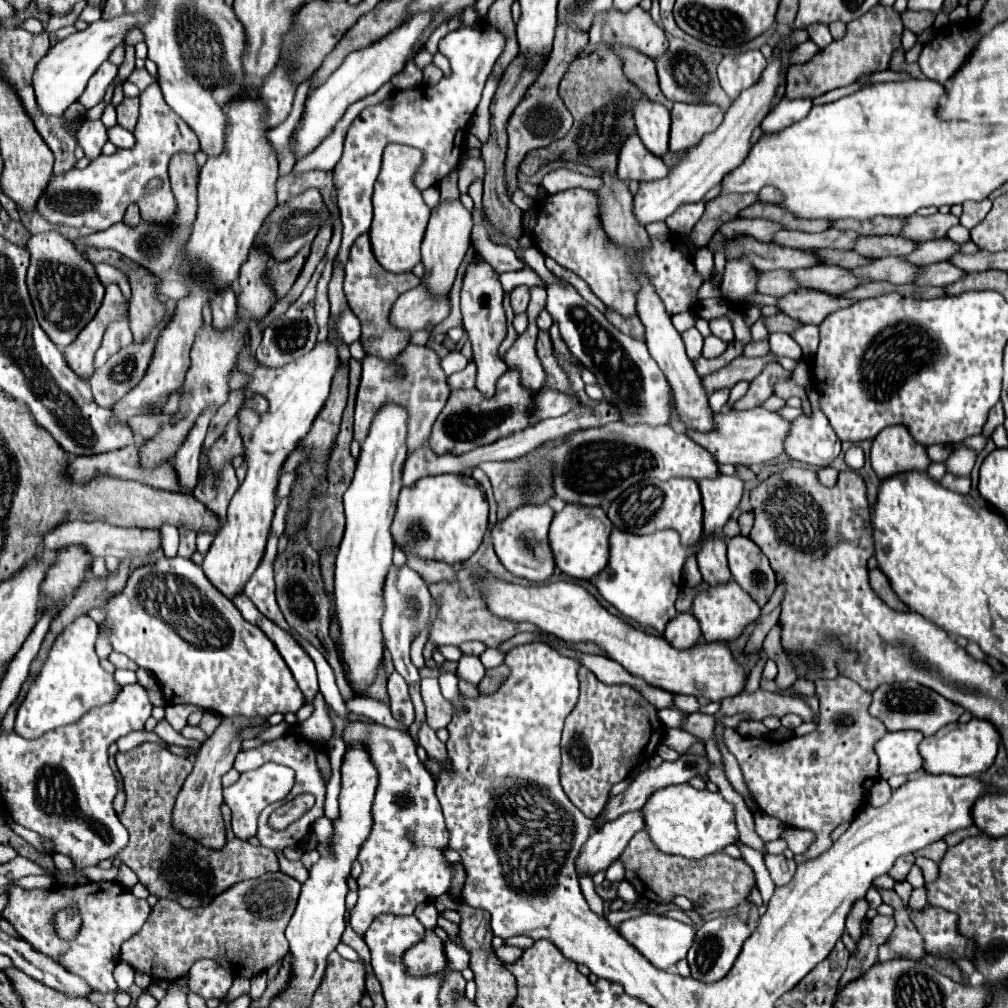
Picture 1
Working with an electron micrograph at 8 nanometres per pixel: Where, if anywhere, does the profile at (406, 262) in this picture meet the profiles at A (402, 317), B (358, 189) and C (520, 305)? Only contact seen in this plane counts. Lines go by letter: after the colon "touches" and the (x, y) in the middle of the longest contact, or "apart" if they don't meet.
A: apart
B: touches (380, 168)
C: apart

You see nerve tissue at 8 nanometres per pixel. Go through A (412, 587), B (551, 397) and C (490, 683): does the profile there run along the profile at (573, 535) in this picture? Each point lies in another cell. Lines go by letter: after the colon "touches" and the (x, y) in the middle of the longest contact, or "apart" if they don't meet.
A: apart
B: apart
C: apart

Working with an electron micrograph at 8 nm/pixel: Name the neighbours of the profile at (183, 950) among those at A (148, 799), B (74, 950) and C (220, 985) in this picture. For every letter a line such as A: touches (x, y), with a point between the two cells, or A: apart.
A: touches (218, 894)
B: touches (134, 934)
C: touches (216, 963)

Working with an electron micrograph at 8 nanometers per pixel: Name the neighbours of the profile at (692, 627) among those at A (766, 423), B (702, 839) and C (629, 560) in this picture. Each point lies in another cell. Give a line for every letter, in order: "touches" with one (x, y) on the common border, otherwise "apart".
A: apart
B: apart
C: touches (668, 622)

